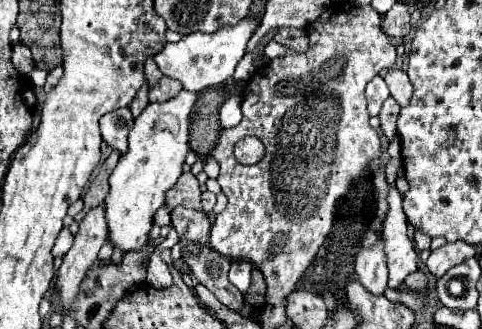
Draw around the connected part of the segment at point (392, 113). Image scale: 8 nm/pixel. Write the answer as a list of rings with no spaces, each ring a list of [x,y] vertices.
[[[390,96],[390,98],[384,102],[384,106],[382,106],[380,114],[378,114],[382,134],[388,138],[388,142],[396,140],[396,118],[398,118],[398,112],[400,112],[400,106],[398,106],[398,102]]]

